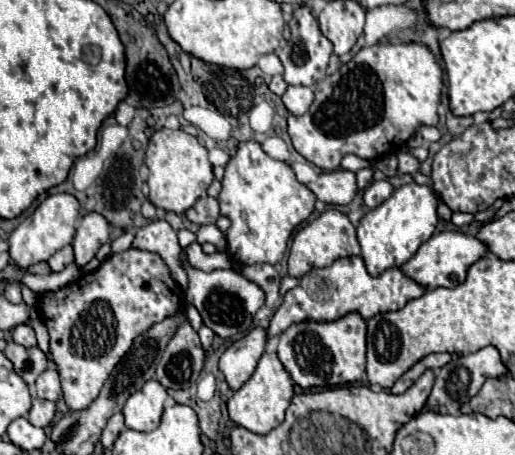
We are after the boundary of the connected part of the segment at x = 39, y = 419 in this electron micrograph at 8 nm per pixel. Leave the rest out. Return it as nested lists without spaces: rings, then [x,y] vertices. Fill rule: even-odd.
[[[35,397],[33,399],[33,407],[31,407],[29,415],[27,415],[27,421],[31,425],[35,425],[35,427],[45,427],[45,425],[51,423],[53,415],[55,415],[55,403]]]

